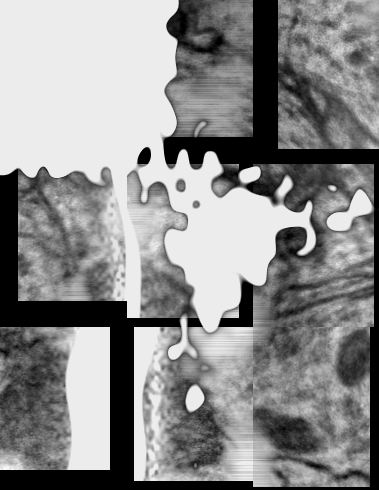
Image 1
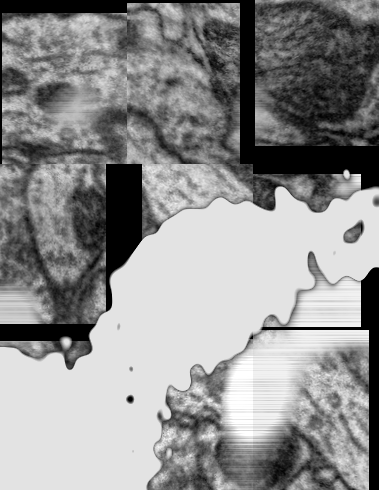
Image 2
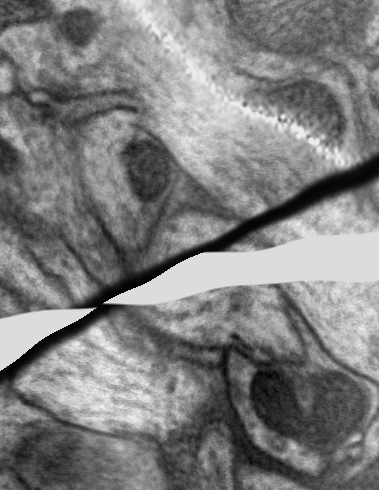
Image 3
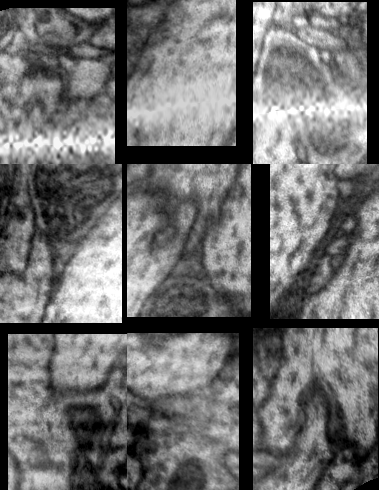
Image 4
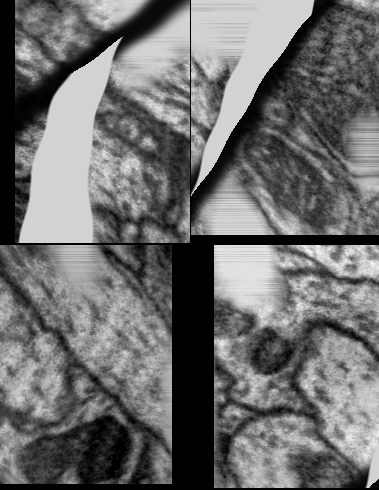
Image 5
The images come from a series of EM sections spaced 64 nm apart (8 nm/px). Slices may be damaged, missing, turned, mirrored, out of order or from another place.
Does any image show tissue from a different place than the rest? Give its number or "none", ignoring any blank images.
none

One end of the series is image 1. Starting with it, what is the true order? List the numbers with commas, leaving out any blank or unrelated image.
1, 2, 3, 4, 5

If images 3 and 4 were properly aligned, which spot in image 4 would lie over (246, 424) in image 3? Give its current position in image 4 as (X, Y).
(360, 153)

